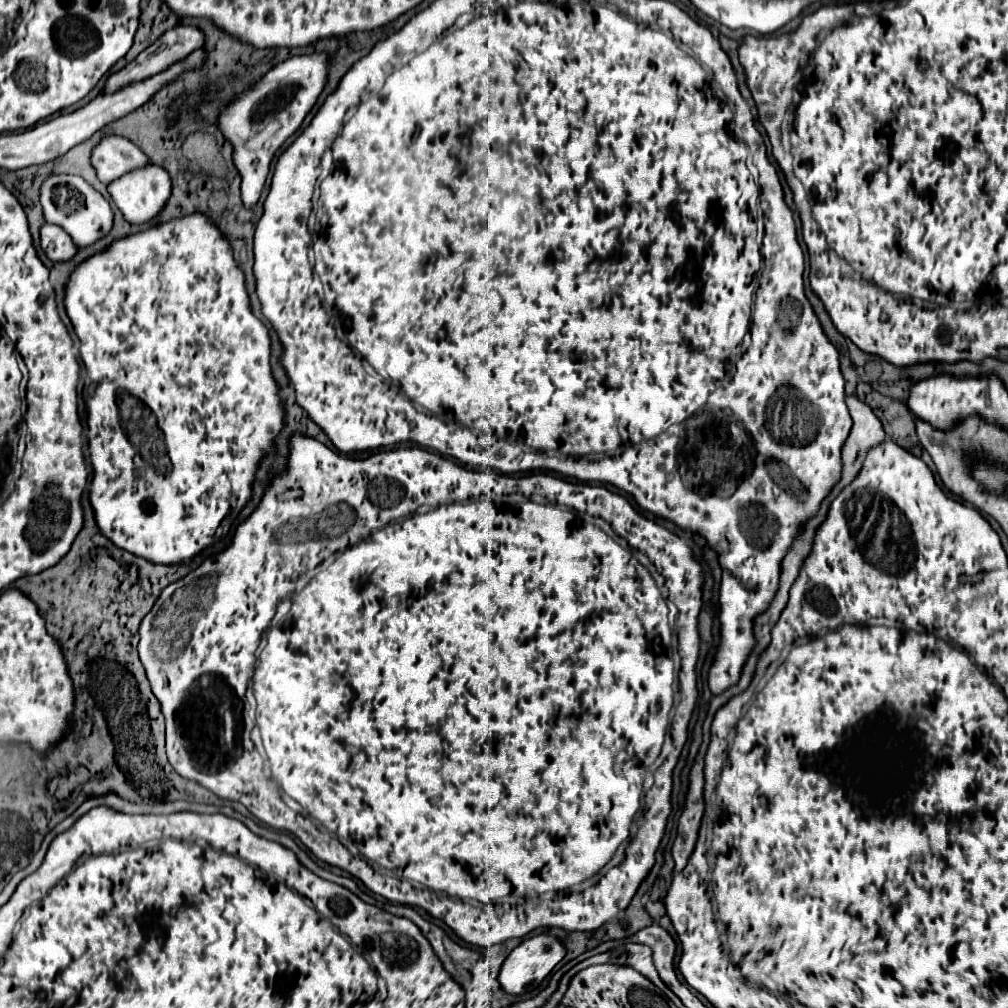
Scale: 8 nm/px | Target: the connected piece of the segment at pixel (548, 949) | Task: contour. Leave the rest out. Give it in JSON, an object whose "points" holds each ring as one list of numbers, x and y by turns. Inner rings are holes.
{"points":[[544,932,522,940,500,968,500,984,508,994,522,994,526,984,542,982,564,958,564,944]]}

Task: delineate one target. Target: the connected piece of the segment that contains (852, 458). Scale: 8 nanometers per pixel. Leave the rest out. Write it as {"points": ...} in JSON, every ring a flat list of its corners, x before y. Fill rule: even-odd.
{"points":[[856,394,846,396,846,404,850,406,852,430,850,430,850,436,848,436,848,440,844,442,844,448,842,448,842,478,836,482,832,492,822,500,822,504,820,504,822,508,828,508,834,494,838,494,840,488,846,482,850,482,854,478,854,474,858,474,868,448,878,444,886,436,884,430,882,430,880,420,872,412,872,408,868,404,864,404]]}

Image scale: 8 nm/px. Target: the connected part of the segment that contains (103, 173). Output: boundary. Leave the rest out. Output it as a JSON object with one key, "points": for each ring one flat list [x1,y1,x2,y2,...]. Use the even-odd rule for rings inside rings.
{"points":[[104,136,92,150,92,168,96,168,96,174,104,184,148,162,150,160,136,144,122,136]]}

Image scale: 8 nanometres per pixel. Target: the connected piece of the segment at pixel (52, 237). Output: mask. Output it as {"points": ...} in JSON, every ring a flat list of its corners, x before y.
{"points":[[44,224,40,228,40,248,52,262,70,260,76,254,76,244,72,238,60,226,52,224]]}

